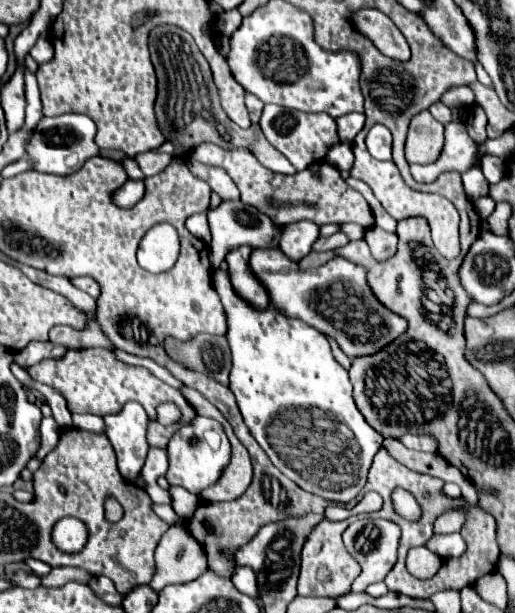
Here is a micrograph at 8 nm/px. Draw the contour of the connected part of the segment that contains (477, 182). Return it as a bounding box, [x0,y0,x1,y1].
[462,164,488,200]

